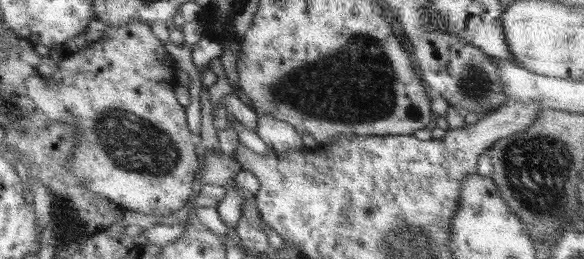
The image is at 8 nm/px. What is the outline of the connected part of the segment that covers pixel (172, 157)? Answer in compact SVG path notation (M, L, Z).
M132 19L132 21L124 23L124 25L108 25L108 28L102 34L97 42L90 43L86 47L82 47L77 52L70 53L67 57L58 63L58 69L46 77L45 85L42 82L42 75L32 75L26 81L28 96L34 101L34 104L46 114L47 118L54 123L64 124L64 108L76 118L76 122L80 124L78 132L78 140L80 147L73 148L73 154L69 158L67 170L76 176L76 181L80 187L87 189L90 193L106 198L115 204L124 206L126 210L134 210L134 212L142 212L142 214L153 214L156 216L168 216L182 208L187 202L191 201L192 184L194 184L195 174L199 169L199 162L195 152L196 141L187 126L187 116L185 106L178 103L176 94L174 93L174 75L175 61L170 57L168 51L164 47L164 43L155 37L154 32L150 28L150 23L141 21L140 19Z

